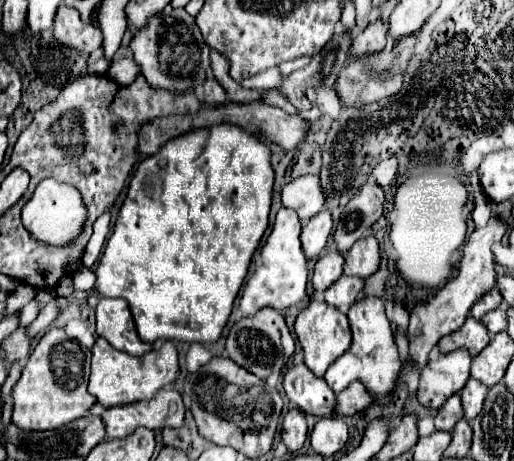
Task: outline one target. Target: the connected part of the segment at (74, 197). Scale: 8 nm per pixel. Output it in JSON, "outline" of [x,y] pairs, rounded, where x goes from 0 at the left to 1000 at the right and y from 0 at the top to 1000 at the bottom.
{"outline":[[[93,386],[80,399],[72,399],[60,434],[41,456],[41,473],[45,473],[49,495],[68,516],[103,534],[130,534],[158,508],[161,486],[169,475],[169,456],[156,416],[144,403]]]}

